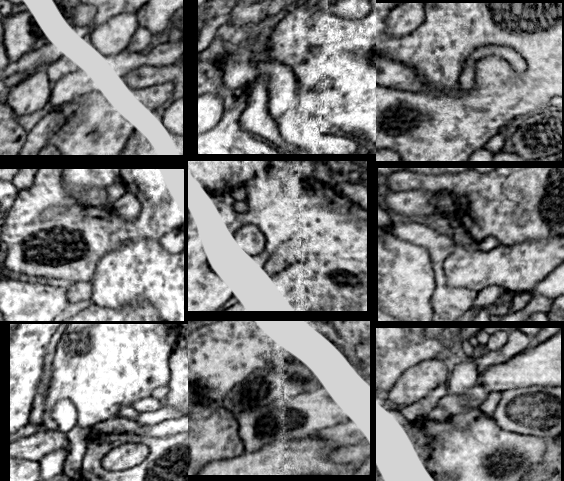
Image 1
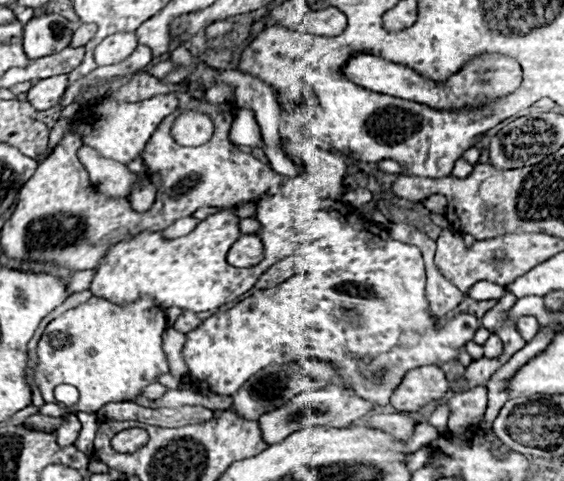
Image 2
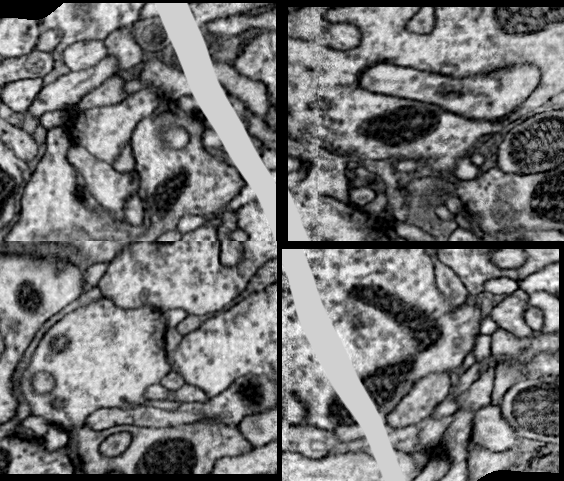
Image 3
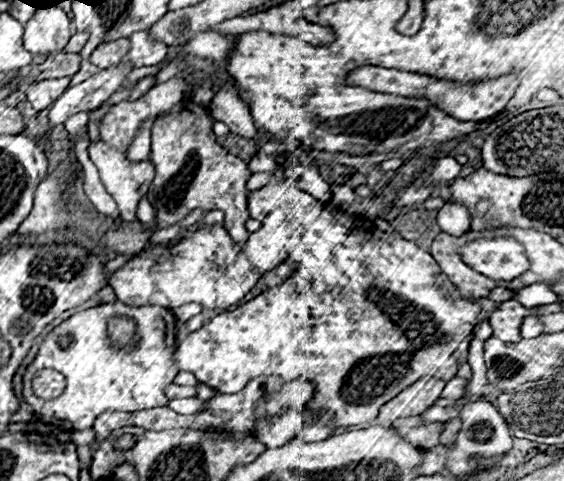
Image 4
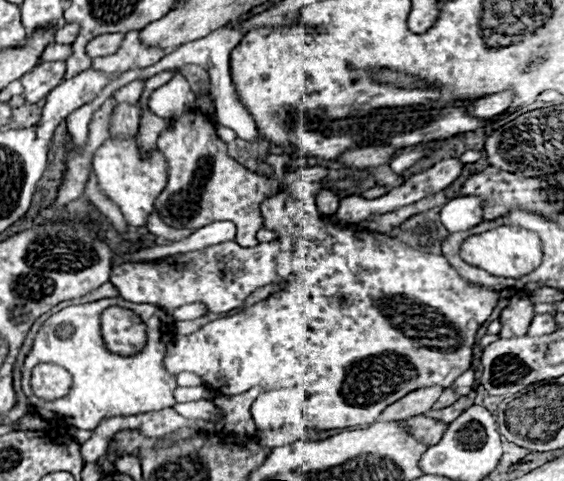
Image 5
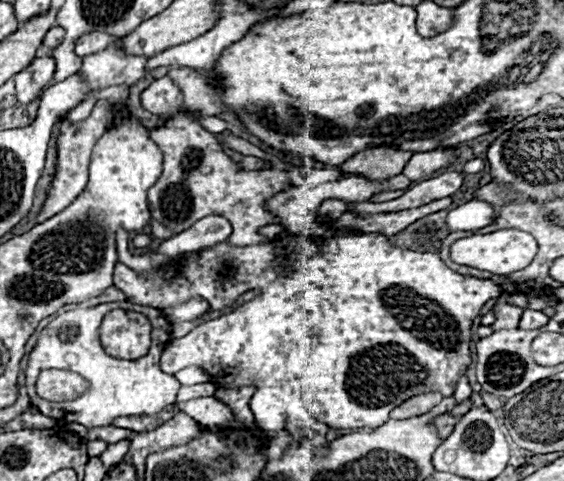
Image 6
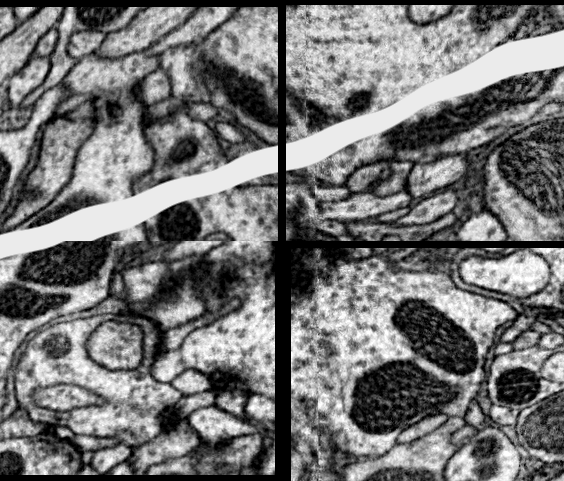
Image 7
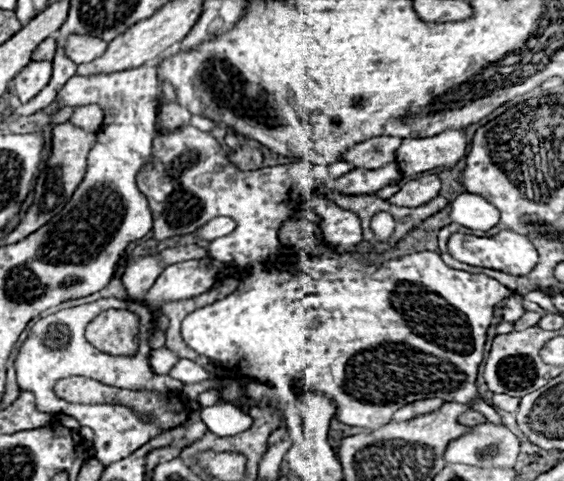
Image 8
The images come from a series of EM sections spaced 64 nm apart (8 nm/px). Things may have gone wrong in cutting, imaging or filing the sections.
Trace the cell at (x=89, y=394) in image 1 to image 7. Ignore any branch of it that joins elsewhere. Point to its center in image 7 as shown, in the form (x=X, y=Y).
(x=133, y=401)

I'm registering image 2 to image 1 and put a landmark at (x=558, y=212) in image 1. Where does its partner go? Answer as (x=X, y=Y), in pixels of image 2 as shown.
(x=532, y=214)

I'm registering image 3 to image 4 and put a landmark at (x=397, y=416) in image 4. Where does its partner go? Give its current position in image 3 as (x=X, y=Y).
(x=404, y=426)

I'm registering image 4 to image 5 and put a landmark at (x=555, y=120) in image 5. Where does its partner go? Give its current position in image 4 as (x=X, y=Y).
(x=549, y=120)

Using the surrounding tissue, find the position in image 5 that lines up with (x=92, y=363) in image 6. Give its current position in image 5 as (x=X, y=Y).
(x=88, y=363)

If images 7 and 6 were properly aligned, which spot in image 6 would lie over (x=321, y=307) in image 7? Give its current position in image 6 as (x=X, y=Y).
(x=309, y=292)

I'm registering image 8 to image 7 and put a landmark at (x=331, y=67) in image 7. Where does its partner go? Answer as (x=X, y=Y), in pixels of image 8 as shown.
(x=328, y=70)

